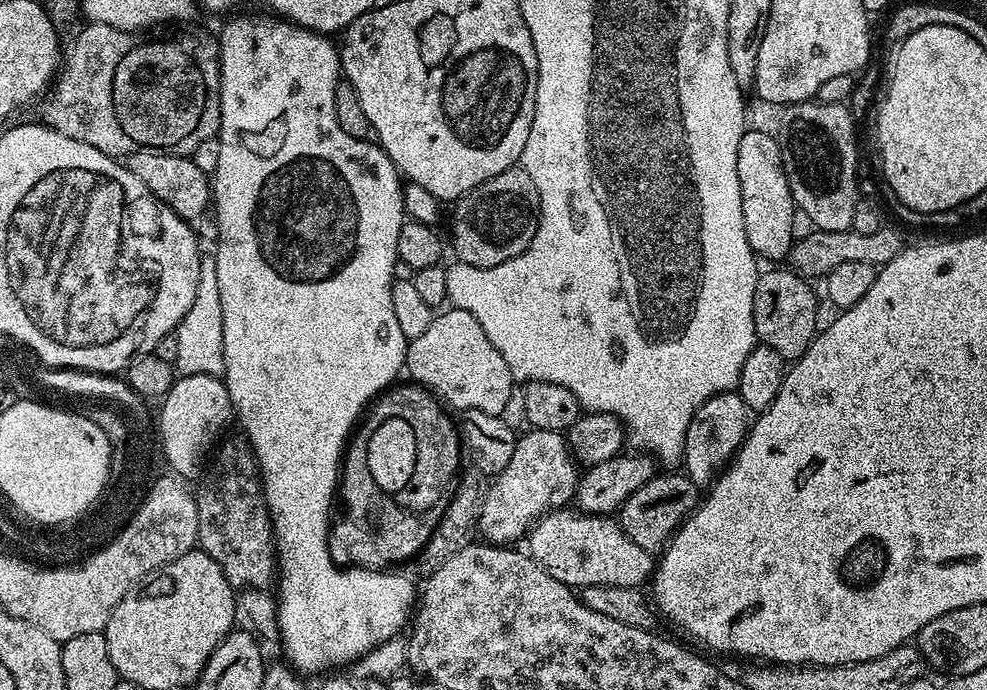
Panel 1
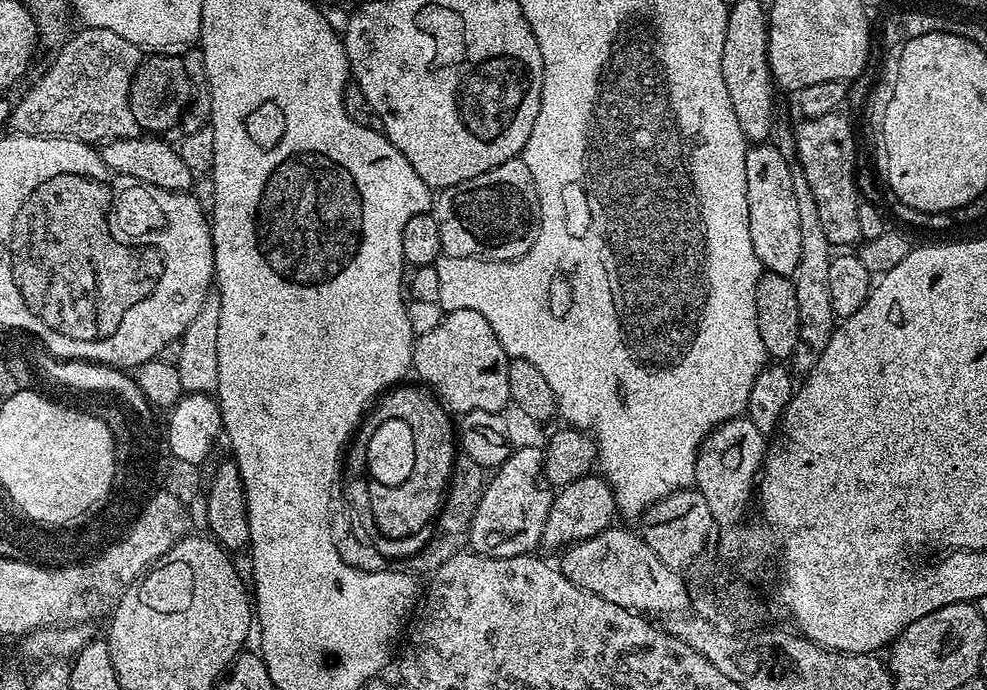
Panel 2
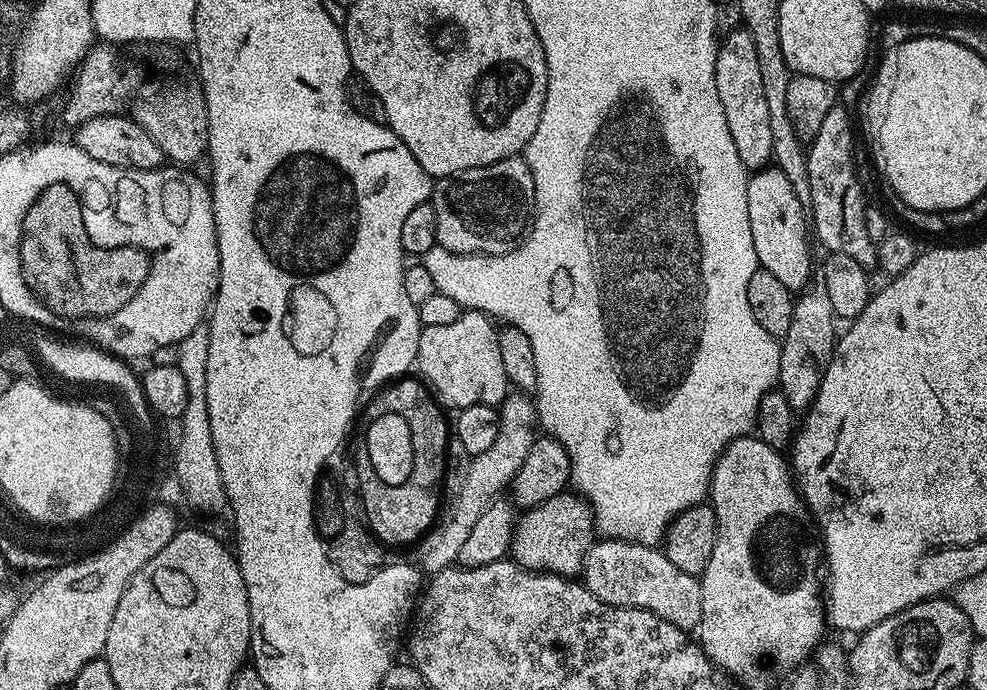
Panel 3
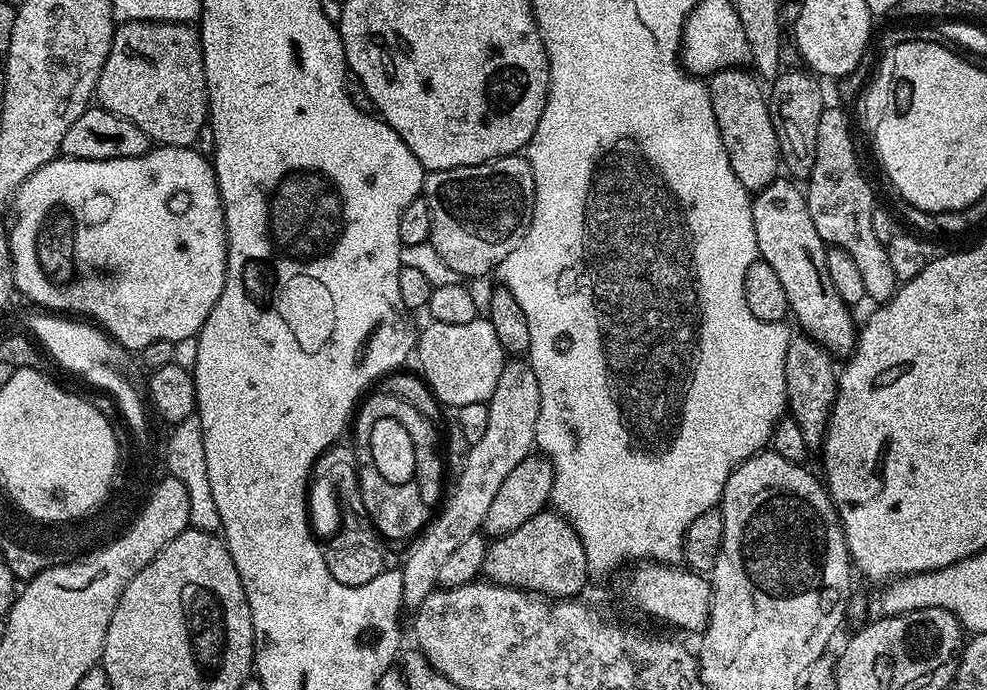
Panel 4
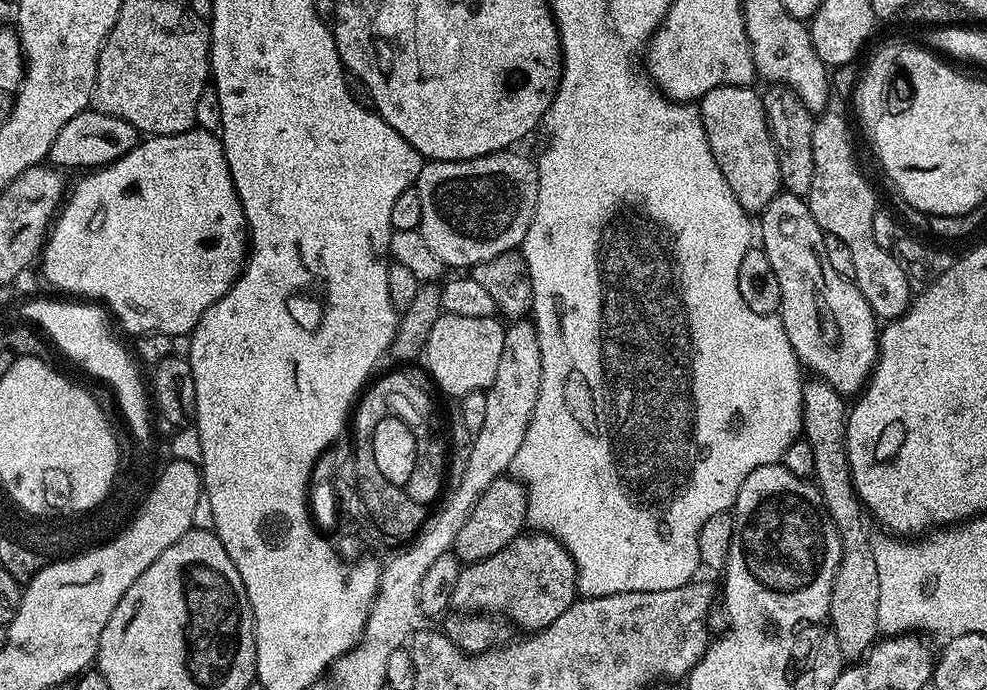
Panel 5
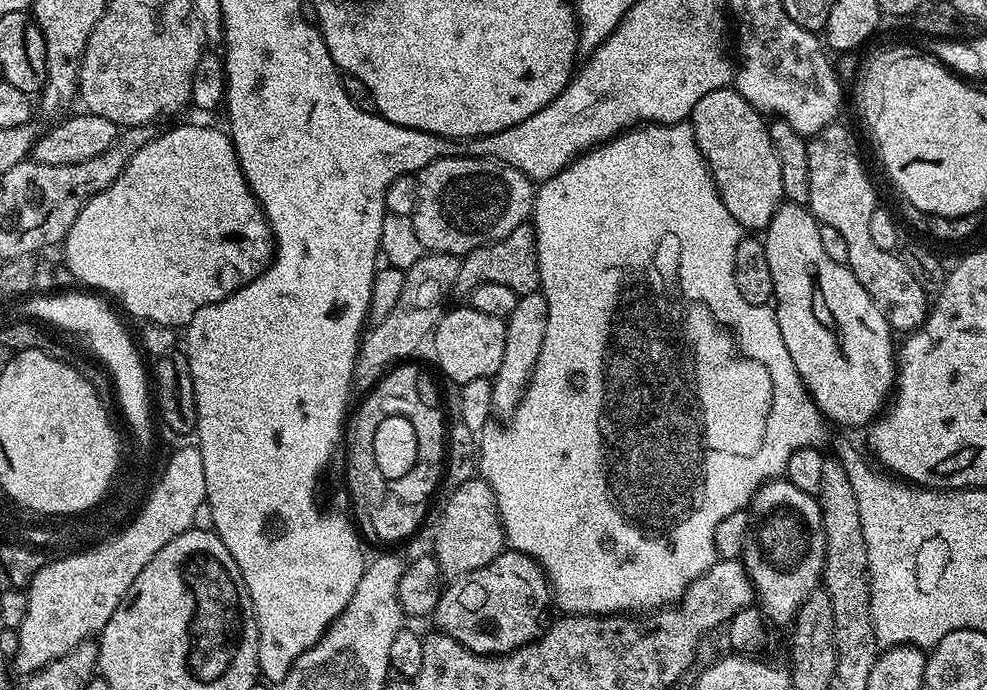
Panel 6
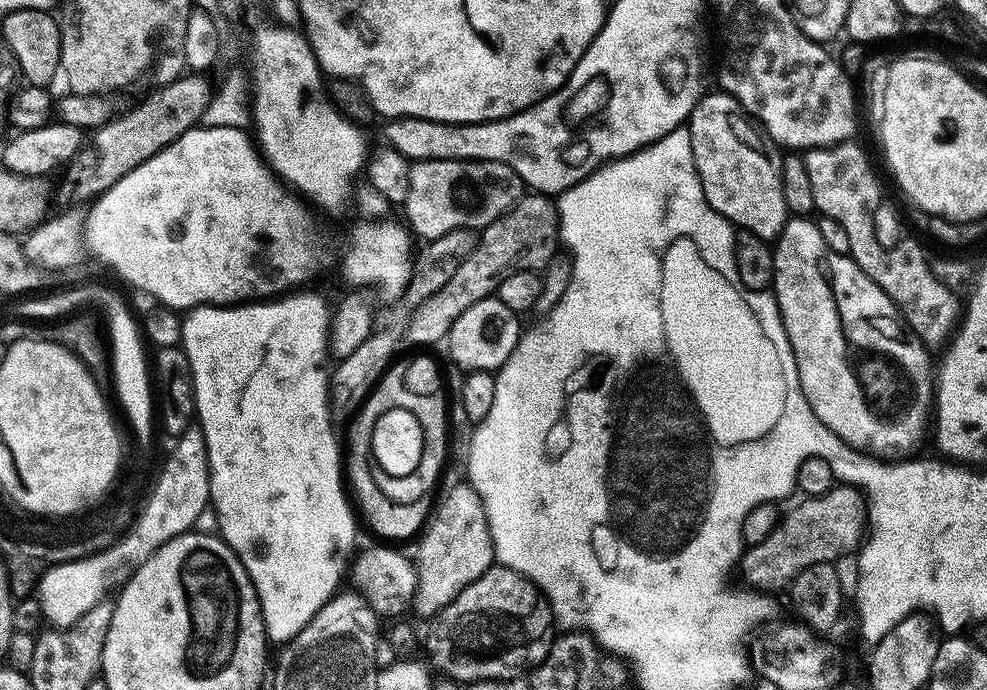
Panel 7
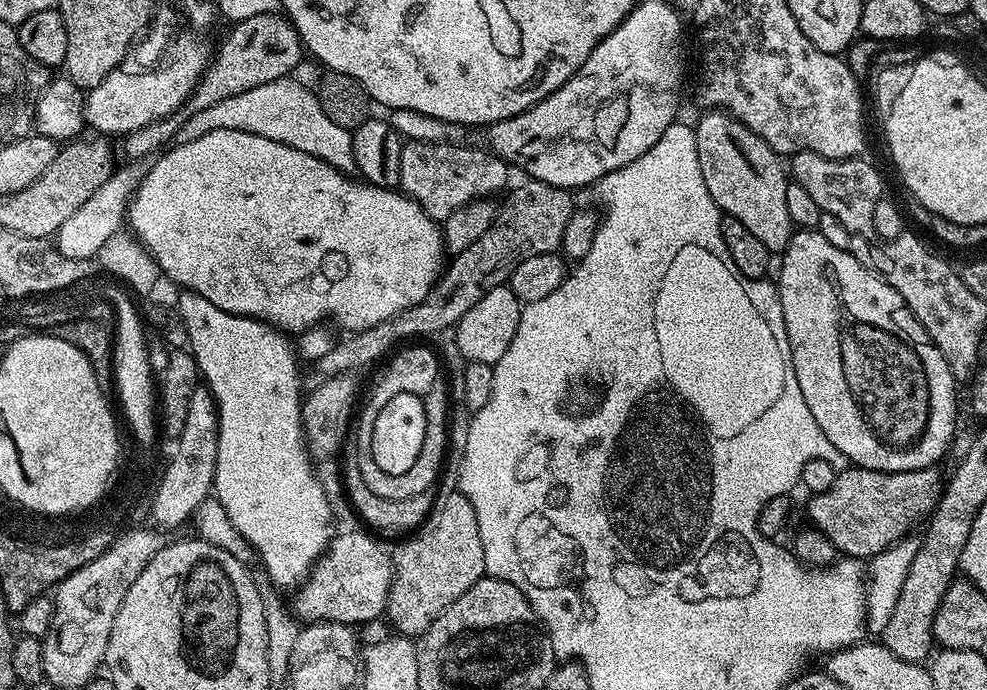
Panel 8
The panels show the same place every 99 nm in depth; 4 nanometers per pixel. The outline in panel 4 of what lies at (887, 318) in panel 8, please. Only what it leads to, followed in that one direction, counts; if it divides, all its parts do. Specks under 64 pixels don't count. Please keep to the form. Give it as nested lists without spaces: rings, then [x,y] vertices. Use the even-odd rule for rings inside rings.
[[[777,178],[770,186],[752,196],[752,217],[754,218],[754,234],[756,235],[756,251],[759,259],[765,260],[778,274],[782,282],[782,290],[786,290],[786,302],[789,313],[800,323],[799,331],[803,335],[811,336],[832,354],[838,352],[851,353],[856,346],[858,335],[857,325],[852,325],[849,305],[842,302],[842,298],[834,290],[834,282],[830,282],[830,274],[826,270],[824,253],[826,245],[824,239],[814,230],[814,218],[810,218],[808,197],[797,185],[788,178]]]

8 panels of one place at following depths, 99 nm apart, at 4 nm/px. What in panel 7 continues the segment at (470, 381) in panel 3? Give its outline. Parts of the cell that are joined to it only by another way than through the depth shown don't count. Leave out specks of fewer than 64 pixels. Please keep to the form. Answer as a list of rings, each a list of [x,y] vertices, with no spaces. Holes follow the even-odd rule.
[[[495,295],[487,296],[482,302],[474,302],[470,310],[465,310],[454,326],[450,326],[446,347],[448,347],[448,360],[465,373],[491,372],[495,373],[510,358],[514,346],[518,346],[522,335],[520,328],[521,317],[506,302],[497,300]]]

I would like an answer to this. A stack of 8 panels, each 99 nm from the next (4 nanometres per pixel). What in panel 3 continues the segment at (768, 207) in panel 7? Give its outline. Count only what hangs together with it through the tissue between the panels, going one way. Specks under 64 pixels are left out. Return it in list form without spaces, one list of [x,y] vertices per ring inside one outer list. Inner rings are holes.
[[[737,28],[737,32],[720,40],[716,49],[718,98],[722,98],[726,126],[730,126],[738,158],[742,158],[745,168],[759,170],[772,160],[774,142],[770,135],[770,110],[766,106],[766,90],[762,86],[762,69],[758,66],[758,49],[754,47],[754,38],[750,38],[747,28]]]

